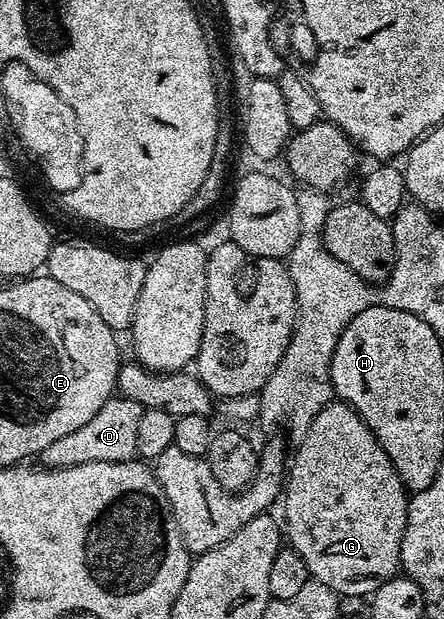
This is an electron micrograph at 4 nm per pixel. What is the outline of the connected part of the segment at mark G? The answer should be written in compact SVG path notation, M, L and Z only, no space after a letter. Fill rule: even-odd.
M333 402L325 406L314 418L314 422L304 433L304 441L295 449L296 457L291 457L290 467L286 472L286 487L282 492L286 540L295 552L306 562L311 579L324 583L330 590L344 598L364 598L381 588L387 580L397 575L400 568L400 543L404 537L404 527L408 517L409 493L400 481L392 459L384 453L384 448L376 441L376 436L364 425L364 420L354 411L350 404Z

